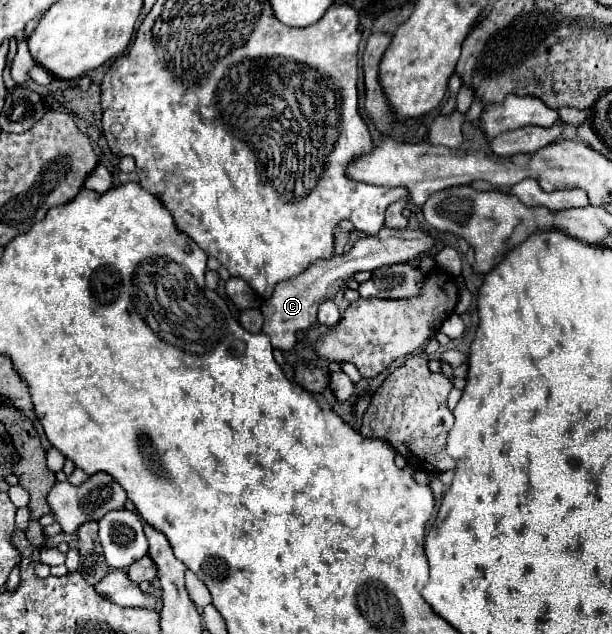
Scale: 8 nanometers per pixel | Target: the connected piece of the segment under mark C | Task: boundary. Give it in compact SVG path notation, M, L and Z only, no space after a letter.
M381 228L377 234L373 236L363 236L359 238L353 248L341 256L333 256L329 260L317 260L313 262L303 274L299 274L297 278L289 280L287 284L281 282L275 286L273 294L269 300L263 302L261 312L263 312L263 332L267 336L271 336L271 344L273 348L279 350L291 350L295 346L295 334L299 330L307 330L313 322L317 322L317 310L323 302L333 300L337 290L349 280L353 278L357 272L373 272L375 268L381 266L393 266L399 262L407 262L413 258L419 258L425 250L429 250L433 246L433 238L425 232L419 230L389 230L389 228Z

